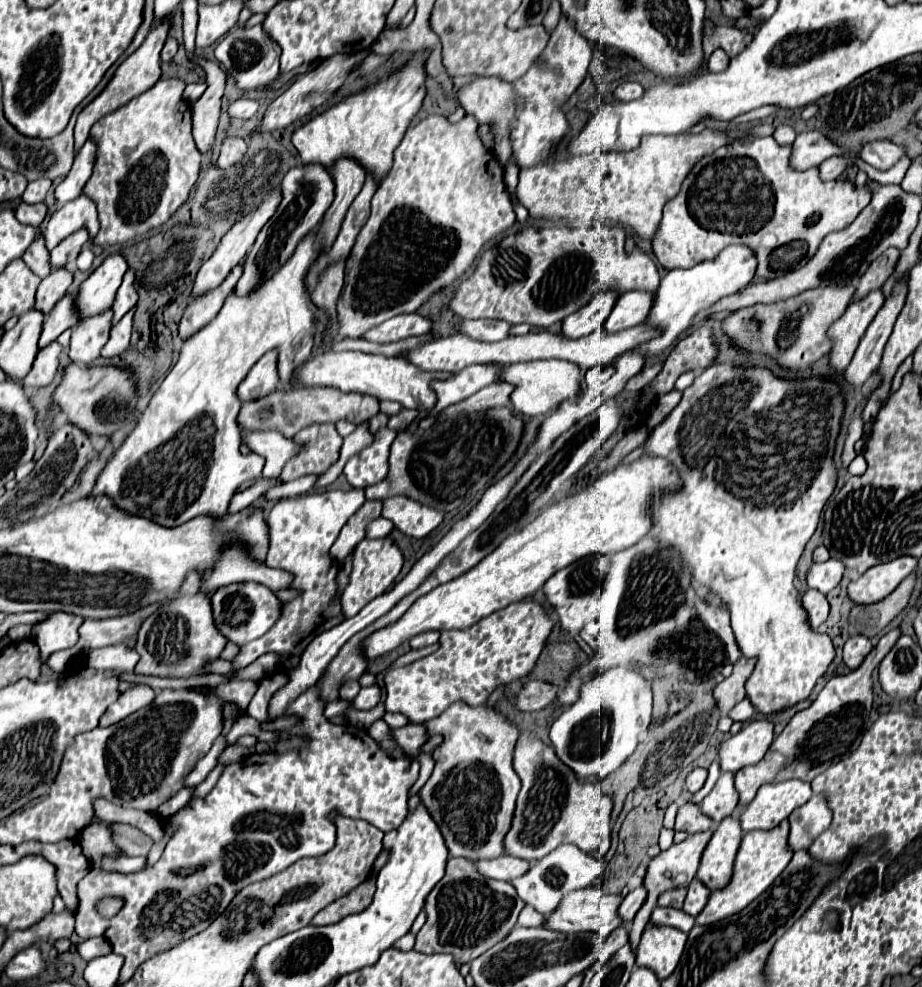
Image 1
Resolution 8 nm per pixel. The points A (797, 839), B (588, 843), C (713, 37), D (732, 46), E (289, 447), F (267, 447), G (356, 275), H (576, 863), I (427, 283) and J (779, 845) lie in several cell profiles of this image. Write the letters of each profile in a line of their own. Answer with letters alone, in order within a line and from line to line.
A
B
C D
E F
G I
H
J

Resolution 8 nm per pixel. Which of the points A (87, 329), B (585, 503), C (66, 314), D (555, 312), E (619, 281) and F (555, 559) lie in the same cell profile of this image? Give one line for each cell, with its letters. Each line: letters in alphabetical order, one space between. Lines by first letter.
A
B F
C
D E

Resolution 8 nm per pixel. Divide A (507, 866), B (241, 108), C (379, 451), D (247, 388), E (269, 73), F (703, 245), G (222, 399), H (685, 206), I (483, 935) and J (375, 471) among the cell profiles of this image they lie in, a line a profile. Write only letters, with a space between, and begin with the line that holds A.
A
B
C J
D
E
F H
G
I

